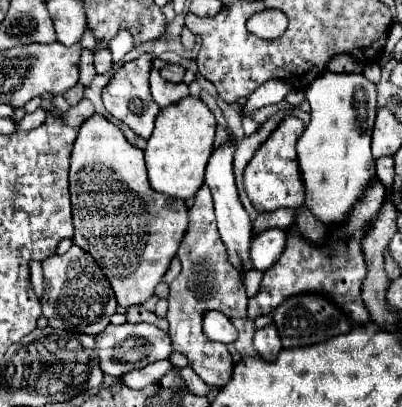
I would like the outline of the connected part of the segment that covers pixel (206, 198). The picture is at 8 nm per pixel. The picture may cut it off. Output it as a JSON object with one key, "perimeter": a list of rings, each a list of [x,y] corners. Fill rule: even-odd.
{"perimeter":[[[202,185],[194,197],[194,205],[188,209],[190,225],[178,249],[178,259],[182,261],[182,273],[170,283],[168,297],[168,313],[166,319],[170,323],[168,333],[172,337],[172,345],[176,351],[188,357],[188,365],[214,387],[224,387],[230,381],[234,371],[234,361],[228,351],[228,345],[210,341],[202,333],[202,313],[206,309],[218,309],[226,317],[244,317],[246,315],[246,291],[242,285],[242,273],[230,263],[226,255],[226,245],[222,243],[216,223],[214,223],[214,205],[212,195],[206,185]]]}

